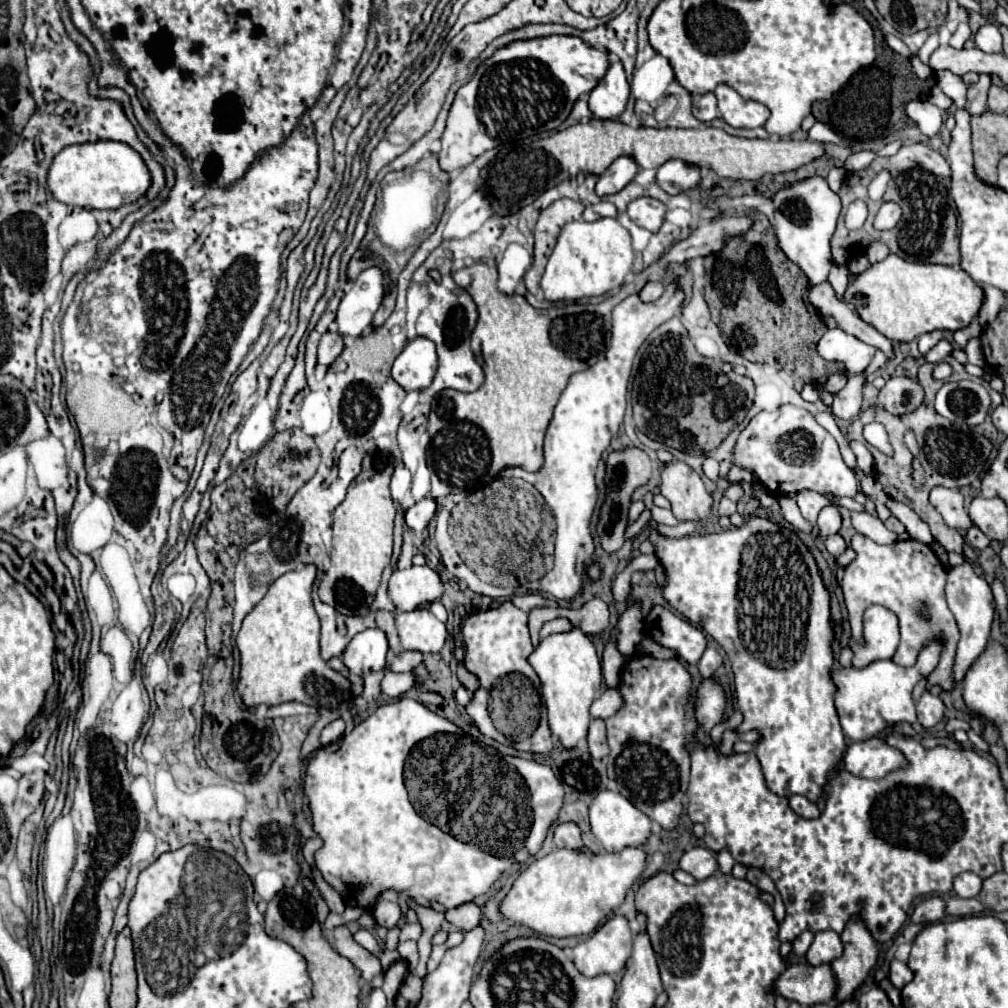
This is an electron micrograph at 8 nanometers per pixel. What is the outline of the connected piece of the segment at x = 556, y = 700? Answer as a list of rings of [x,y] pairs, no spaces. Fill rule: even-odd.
[[[573,627],[569,633],[549,635],[541,639],[539,647],[531,653],[529,663],[541,679],[551,733],[567,751],[575,749],[577,743],[587,737],[587,727],[591,721],[589,707],[601,689],[601,661],[595,653],[593,643],[579,627]]]

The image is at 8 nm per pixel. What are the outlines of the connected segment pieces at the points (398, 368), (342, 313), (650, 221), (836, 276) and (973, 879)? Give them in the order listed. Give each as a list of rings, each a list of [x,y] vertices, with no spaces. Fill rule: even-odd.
[[[415,337],[405,345],[401,355],[395,359],[391,377],[409,393],[427,389],[433,381],[435,371],[437,371],[437,353],[433,349],[433,341]]]
[[[377,267],[365,269],[337,309],[337,333],[341,337],[359,337],[369,325],[383,299],[383,273]]]
[[[639,197],[633,203],[629,203],[629,207],[627,207],[629,217],[639,227],[643,227],[651,233],[657,233],[661,229],[663,221],[665,221],[665,211],[667,211],[667,207],[661,201],[651,199],[651,197]]]
[[[833,265],[831,267],[831,273],[829,273],[829,283],[835,291],[845,291],[845,285],[847,285],[847,277],[849,277],[849,271],[845,265]]]
[[[965,871],[955,877],[955,893],[959,897],[977,897],[981,893],[983,879],[971,871]]]

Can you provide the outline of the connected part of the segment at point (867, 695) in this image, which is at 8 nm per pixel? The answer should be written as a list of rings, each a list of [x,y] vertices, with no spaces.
[[[935,641],[919,653],[919,659],[911,669],[901,669],[897,673],[893,669],[883,669],[883,661],[873,661],[861,669],[843,667],[839,671],[833,671],[831,681],[835,685],[835,709],[839,713],[843,733],[851,741],[861,741],[875,737],[879,731],[883,731],[893,723],[901,721],[915,723],[917,715],[911,691],[921,677],[927,677],[937,667],[939,653],[941,653],[941,641]]]

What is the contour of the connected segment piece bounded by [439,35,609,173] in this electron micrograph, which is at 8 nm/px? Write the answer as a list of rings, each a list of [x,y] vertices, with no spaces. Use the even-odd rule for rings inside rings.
[[[553,35],[543,39],[509,43],[483,65],[479,65],[475,77],[457,91],[449,111],[445,133],[441,137],[443,149],[439,153],[439,167],[445,173],[451,173],[467,167],[473,159],[477,159],[489,149],[501,147],[505,143],[533,139],[541,133],[557,129],[571,113],[571,107],[577,101],[577,97],[583,93],[591,93],[597,87],[597,83],[605,77],[607,69],[609,69],[607,53],[585,45],[579,37]]]

